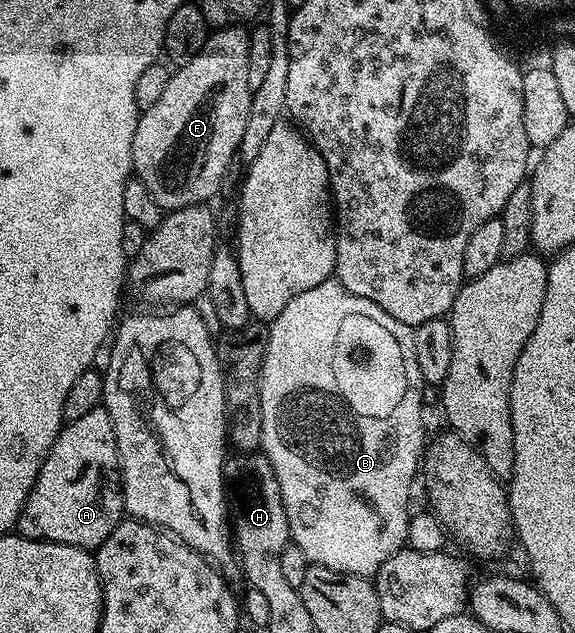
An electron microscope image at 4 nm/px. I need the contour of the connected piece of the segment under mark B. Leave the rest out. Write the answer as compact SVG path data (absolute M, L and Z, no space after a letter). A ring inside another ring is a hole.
M328 280L317 284L317 288L309 288L309 292L301 292L301 296L293 296L293 300L289 300L289 304L285 304L285 312L281 312L281 316L277 316L274 322L270 323L269 330L271 335L266 335L267 355L263 361L263 376L259 379L259 391L261 392L261 420L263 421L263 441L261 443L262 453L266 454L267 459L273 464L273 468L277 472L277 480L281 484L281 496L287 505L287 518L291 521L291 542L299 545L299 550L308 559L308 563L316 566L324 566L325 568L333 568L342 574L361 574L364 576L374 576L379 573L381 564L385 564L385 560L389 560L398 550L404 549L407 541L407 524L409 515L407 505L409 504L409 484L413 480L413 476L420 469L421 459L425 454L425 441L423 442L423 390L425 391L425 383L421 372L417 368L417 352L415 351L415 331L407 328L403 333L403 346L395 339L395 334L390 330L392 325L391 317L385 314L380 306L373 304L369 300L365 300L361 296L357 296L353 292L346 290L338 280Z

